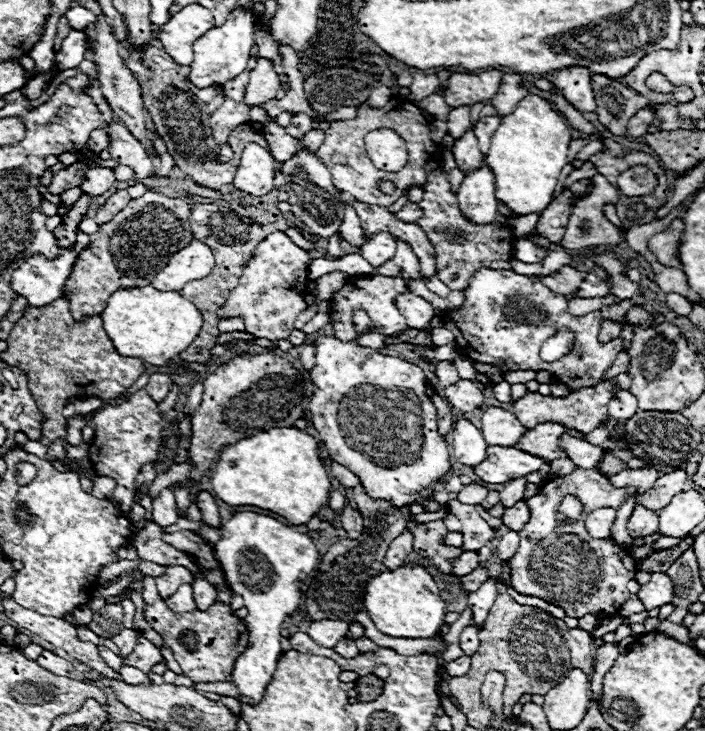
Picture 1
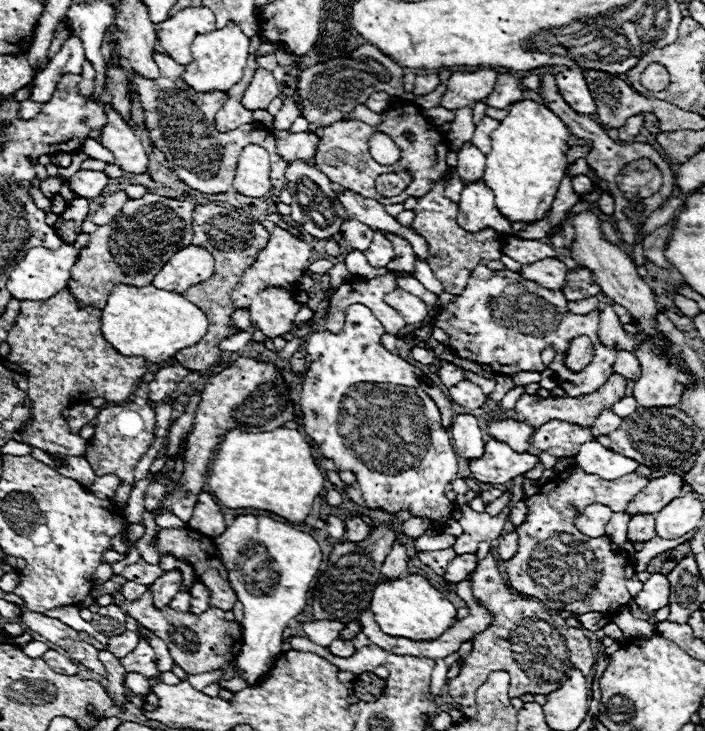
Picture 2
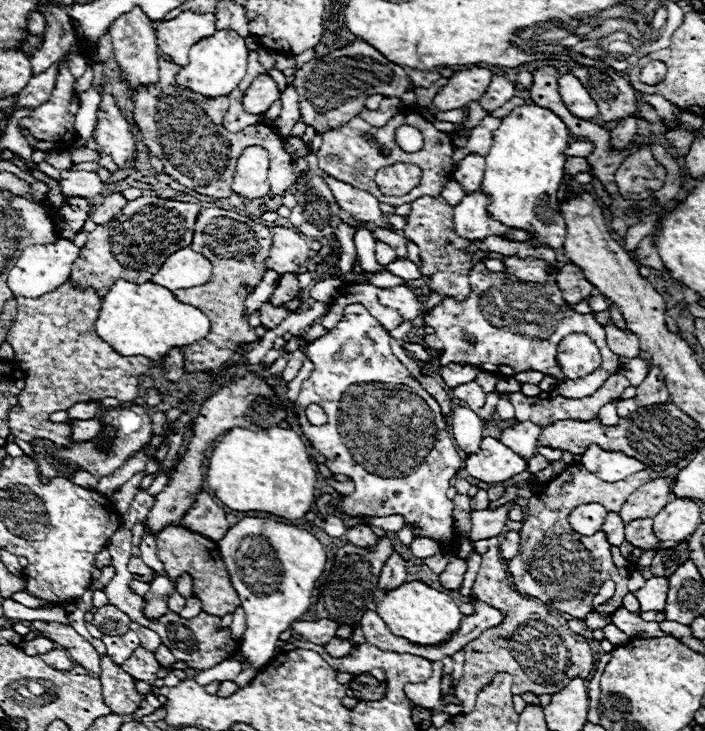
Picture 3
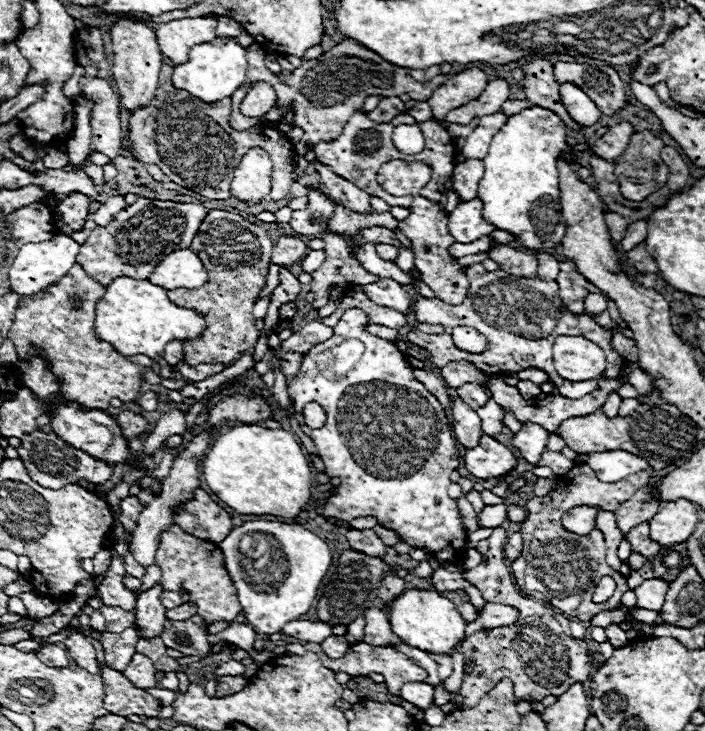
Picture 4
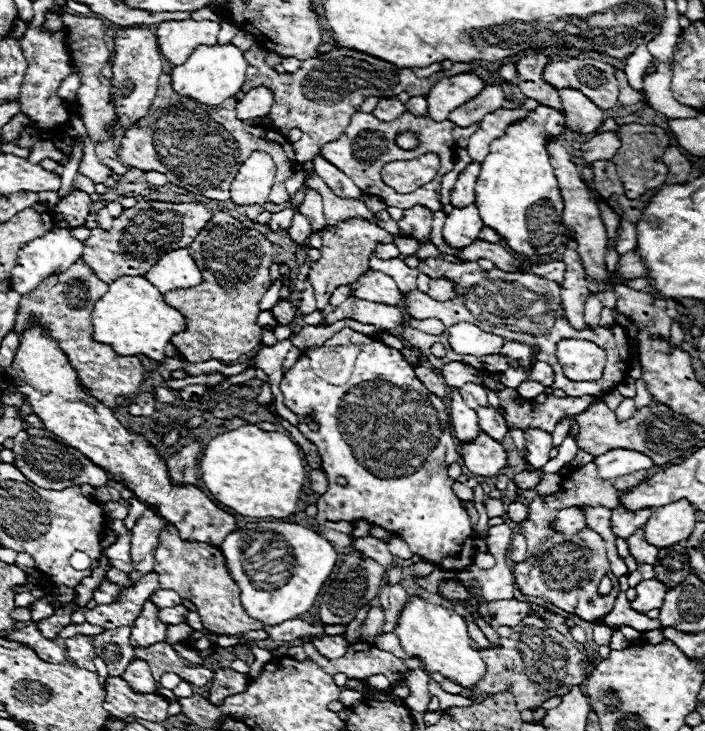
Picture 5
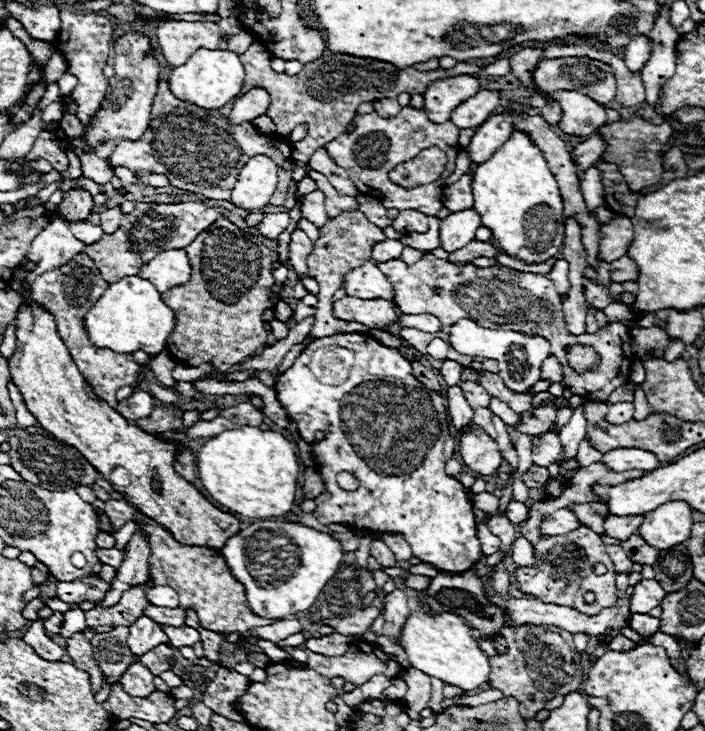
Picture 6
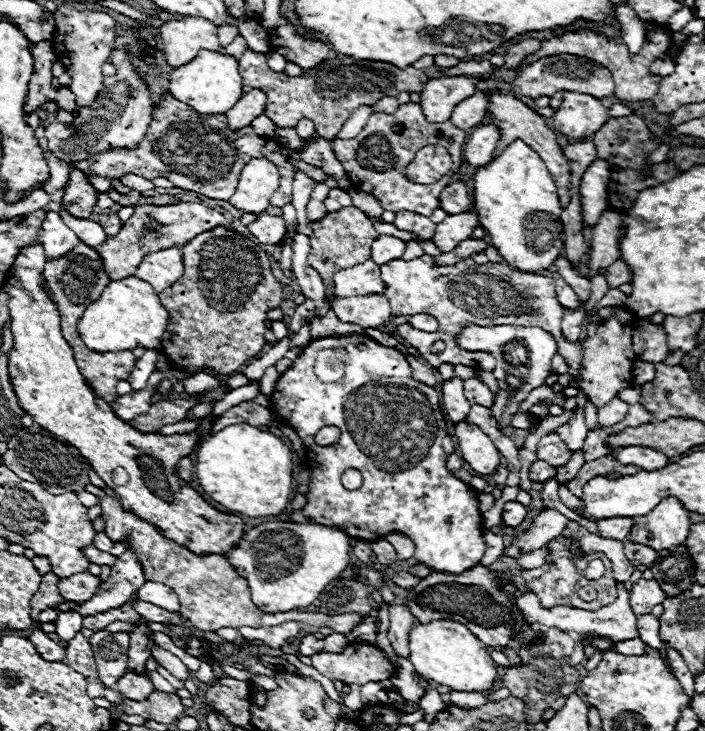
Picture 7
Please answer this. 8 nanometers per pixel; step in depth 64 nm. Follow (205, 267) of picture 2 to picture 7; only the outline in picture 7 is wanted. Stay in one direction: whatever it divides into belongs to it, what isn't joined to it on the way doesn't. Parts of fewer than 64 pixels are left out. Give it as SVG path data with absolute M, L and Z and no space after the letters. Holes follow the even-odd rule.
M178 246L146 254L136 268L136 278L144 278L144 282L150 282L156 294L172 286L178 278L182 278L182 274L182 250Z

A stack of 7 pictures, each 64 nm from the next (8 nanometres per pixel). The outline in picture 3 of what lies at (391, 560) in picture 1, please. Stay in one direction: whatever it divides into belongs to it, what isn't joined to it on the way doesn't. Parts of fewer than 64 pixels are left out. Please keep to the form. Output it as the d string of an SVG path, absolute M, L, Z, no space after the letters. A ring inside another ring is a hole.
M394 552L388 562L384 564L382 572L380 572L380 582L378 588L382 592L386 590L394 590L398 588L402 582L406 582L406 562L402 560L402 556L398 552Z

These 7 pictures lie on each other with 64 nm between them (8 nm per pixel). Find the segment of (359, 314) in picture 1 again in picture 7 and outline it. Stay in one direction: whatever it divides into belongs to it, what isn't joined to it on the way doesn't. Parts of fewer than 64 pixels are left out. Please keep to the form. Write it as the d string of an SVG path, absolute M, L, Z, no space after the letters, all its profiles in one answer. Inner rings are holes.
M352 334L352 336L330 336L330 338L320 338L320 340L314 340L310 342L300 358L280 376L274 392L272 392L272 408L274 412L282 418L282 422L290 428L296 430L296 434L300 434L304 446L306 446L306 466L310 470L310 488L308 488L308 494L306 494L306 506L300 510L306 518L312 518L314 522L318 524L326 524L326 526L336 526L340 530L344 530L348 536L356 538L356 540L368 540L368 542L374 542L374 540L380 540L392 532L400 532L408 538L412 538L414 546L416 546L416 552L414 552L414 558L418 560L418 564L424 564L436 572L452 572L452 574L462 574L464 570L470 570L472 566L478 566L484 552L486 552L486 542L484 542L484 536L482 536L482 518L480 518L480 508L478 508L478 492L470 486L470 484L464 484L460 482L460 478L456 478L448 468L446 468L446 460L448 456L454 452L454 444L448 436L448 430L446 430L446 416L442 412L442 406L440 406L440 394L436 388L428 388L426 384L418 382L412 378L412 368L410 364L406 362L404 354L398 352L396 348L386 348L378 342L374 342L372 338L368 338L366 334ZM324 348L332 348L332 350L346 350L348 358L344 362L344 376L336 382L322 382L316 374L314 374L314 362L316 362L316 354ZM324 426L338 426L342 430L340 434L340 440L332 446L316 446L314 444L314 434L324 428ZM348 468L354 468L358 472L362 472L362 486L358 490L346 490L340 482L340 476L348 470Z

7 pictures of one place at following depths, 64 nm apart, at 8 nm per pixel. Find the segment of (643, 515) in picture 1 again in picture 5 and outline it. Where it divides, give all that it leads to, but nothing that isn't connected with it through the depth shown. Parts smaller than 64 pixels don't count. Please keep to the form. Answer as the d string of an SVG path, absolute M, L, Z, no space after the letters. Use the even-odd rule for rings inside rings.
M638 528L630 538L626 538L626 544L628 544L628 550L630 550L630 556L638 562L638 564L654 564L656 558L658 558L658 548L648 544L644 540L644 530Z

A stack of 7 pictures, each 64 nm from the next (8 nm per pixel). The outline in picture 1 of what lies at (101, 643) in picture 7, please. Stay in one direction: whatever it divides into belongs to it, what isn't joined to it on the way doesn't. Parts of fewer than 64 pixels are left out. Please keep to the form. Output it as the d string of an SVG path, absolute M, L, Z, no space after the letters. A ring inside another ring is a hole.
M124 628L118 636L112 638L112 642L114 642L114 644L118 646L118 650L120 650L120 656L128 656L128 654L134 650L134 646L136 646L136 642L138 642L138 636L140 636L140 632L130 630L130 628Z

